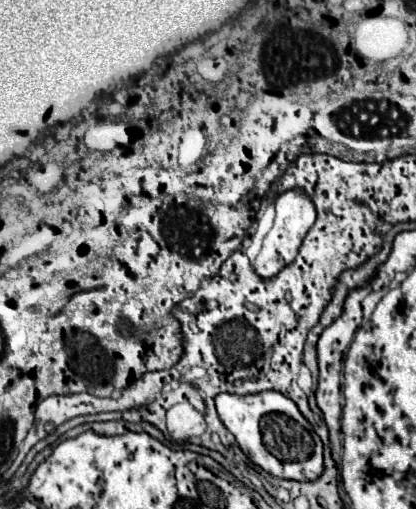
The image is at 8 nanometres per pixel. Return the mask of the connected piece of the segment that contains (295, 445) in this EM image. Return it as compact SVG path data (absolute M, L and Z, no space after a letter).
M275 390L249 396L219 394L215 406L221 422L235 436L245 456L267 474L297 482L311 482L323 474L323 442L291 398Z

